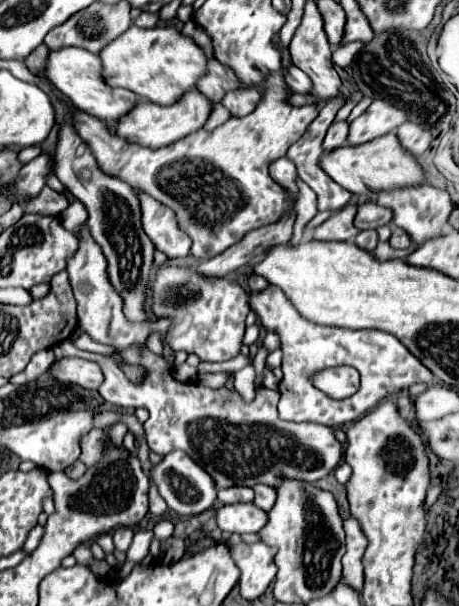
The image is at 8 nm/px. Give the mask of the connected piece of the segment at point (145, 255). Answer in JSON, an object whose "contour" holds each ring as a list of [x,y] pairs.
{"contour":[[[67,120],[59,126],[53,162],[57,178],[65,184],[65,188],[69,188],[69,192],[77,200],[85,204],[89,212],[87,228],[107,258],[109,282],[123,298],[123,312],[127,320],[149,322],[149,316],[145,312],[145,294],[149,290],[149,274],[153,266],[153,244],[141,228],[141,212],[137,196],[133,196],[133,190],[127,182],[99,170],[99,164],[91,148],[81,140],[75,126]]]}

